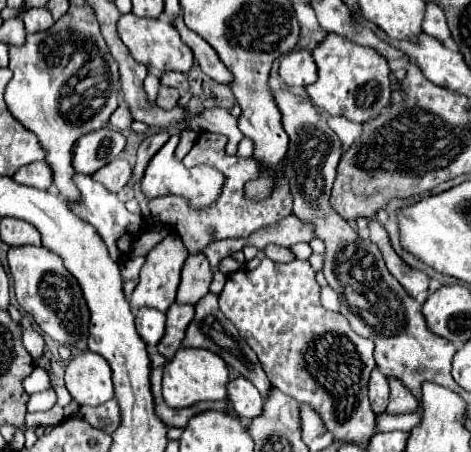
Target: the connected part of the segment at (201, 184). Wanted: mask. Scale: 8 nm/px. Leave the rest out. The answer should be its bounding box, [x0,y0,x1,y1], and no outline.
[141,135,225,208]

